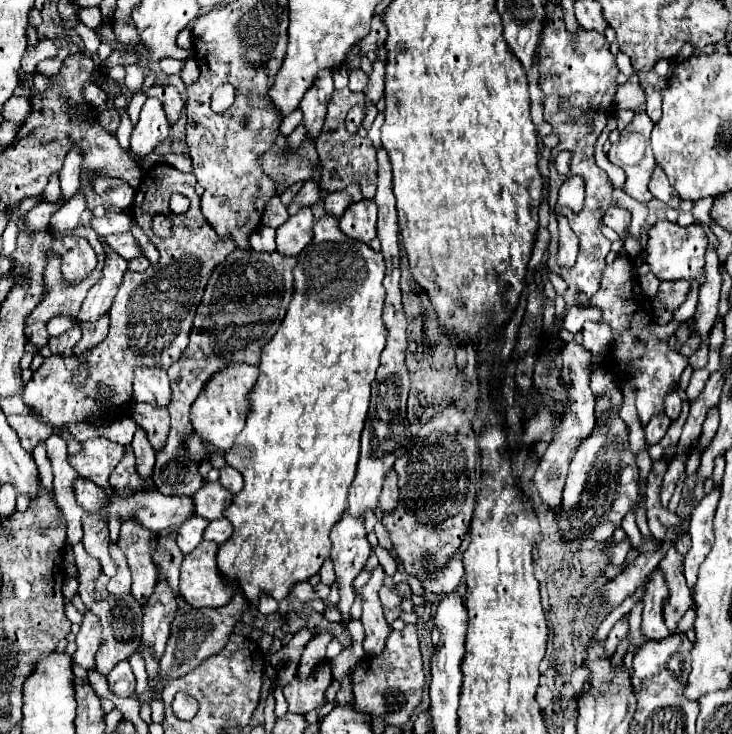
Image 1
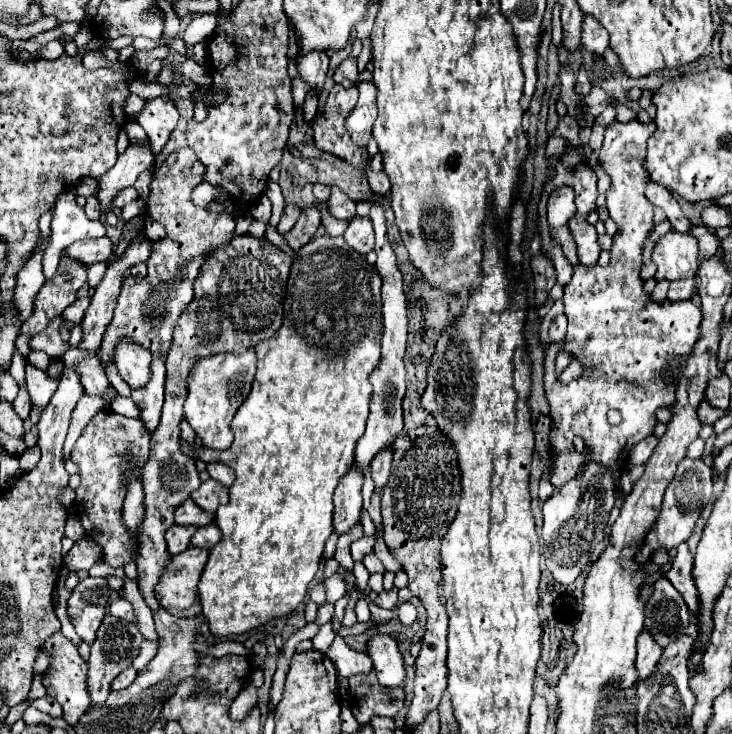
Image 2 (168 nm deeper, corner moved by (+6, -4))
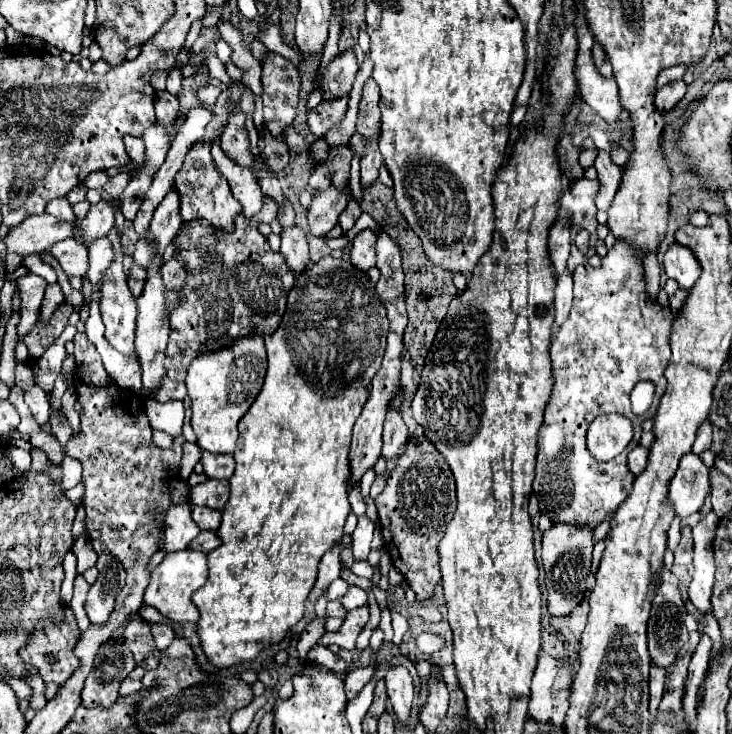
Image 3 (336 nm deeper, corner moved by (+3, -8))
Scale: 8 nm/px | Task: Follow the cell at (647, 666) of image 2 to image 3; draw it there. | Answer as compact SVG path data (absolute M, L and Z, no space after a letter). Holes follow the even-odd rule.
M651 666L651 674L649 674L649 690L651 690L651 698L649 698L649 712L655 716L657 708L659 708L659 700L663 698L665 692L665 670Z

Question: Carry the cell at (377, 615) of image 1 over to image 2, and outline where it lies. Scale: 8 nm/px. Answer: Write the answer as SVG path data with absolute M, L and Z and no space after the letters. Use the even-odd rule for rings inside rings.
M372 634L366 644L366 654L374 662L378 682L382 686L398 686L406 678L398 642L390 634Z

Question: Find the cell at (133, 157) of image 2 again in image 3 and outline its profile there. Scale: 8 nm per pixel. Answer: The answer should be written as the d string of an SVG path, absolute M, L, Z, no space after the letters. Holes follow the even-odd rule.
M99 202L91 206L89 214L83 218L81 224L81 238L83 242L91 242L103 238L113 228L113 206L109 202Z

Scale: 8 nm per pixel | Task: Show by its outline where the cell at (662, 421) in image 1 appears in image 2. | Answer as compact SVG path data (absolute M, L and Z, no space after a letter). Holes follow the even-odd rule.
M654 434L646 436L644 440L640 440L640 444L636 444L632 448L632 452L630 452L630 462L632 464L646 464L648 458L652 456L652 450L654 450L656 444L658 444L658 438Z

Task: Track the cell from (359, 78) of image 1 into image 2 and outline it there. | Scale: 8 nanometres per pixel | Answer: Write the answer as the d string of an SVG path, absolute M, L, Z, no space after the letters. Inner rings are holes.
M346 58L334 72L334 82L342 84L342 80L350 80L354 84L358 84L358 70L356 70L356 60Z

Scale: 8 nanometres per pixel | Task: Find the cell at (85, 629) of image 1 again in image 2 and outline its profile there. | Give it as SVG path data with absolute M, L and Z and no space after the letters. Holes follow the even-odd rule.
M84 578L78 582L78 586L72 590L72 596L68 600L68 616L74 624L78 636L90 646L92 640L96 640L96 630L102 624L106 602L110 602L110 586L106 584L106 578Z

